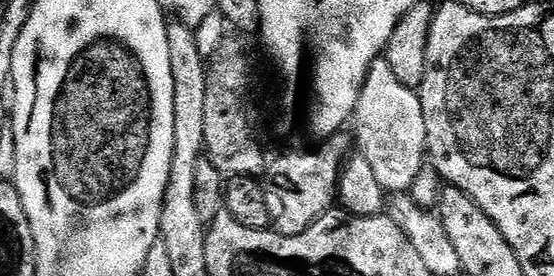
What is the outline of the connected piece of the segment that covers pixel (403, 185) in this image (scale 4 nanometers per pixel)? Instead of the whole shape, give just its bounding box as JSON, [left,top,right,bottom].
[352,58,427,194]

